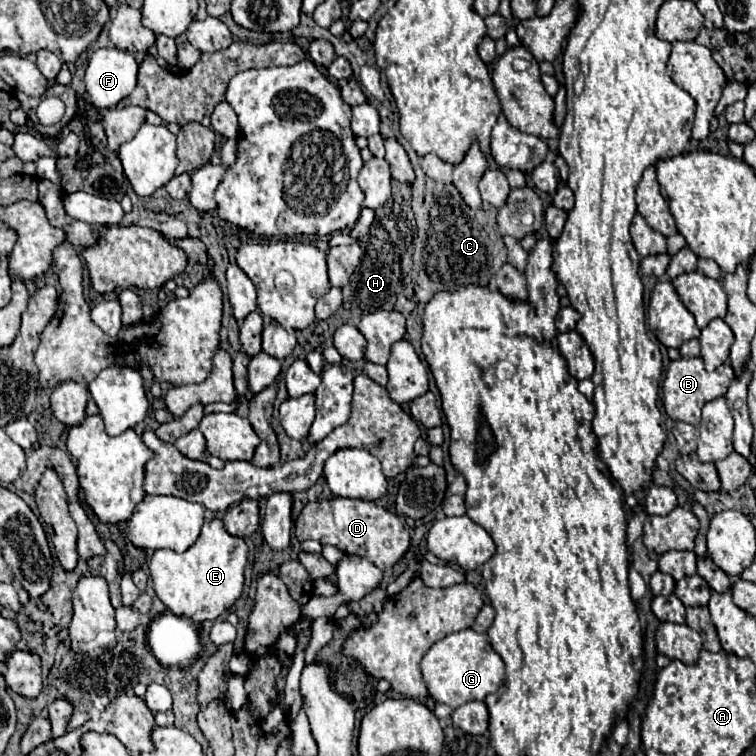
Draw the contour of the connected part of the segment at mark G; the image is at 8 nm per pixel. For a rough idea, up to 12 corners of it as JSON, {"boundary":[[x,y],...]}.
{"boundary":[[472,628],[438,640],[420,668],[450,708],[484,700],[502,658]]}

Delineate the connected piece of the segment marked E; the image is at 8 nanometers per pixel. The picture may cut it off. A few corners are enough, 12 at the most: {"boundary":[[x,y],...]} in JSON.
{"boundary":[[204,522],[196,544],[156,550],[164,606],[216,620],[242,594],[246,542]]}

